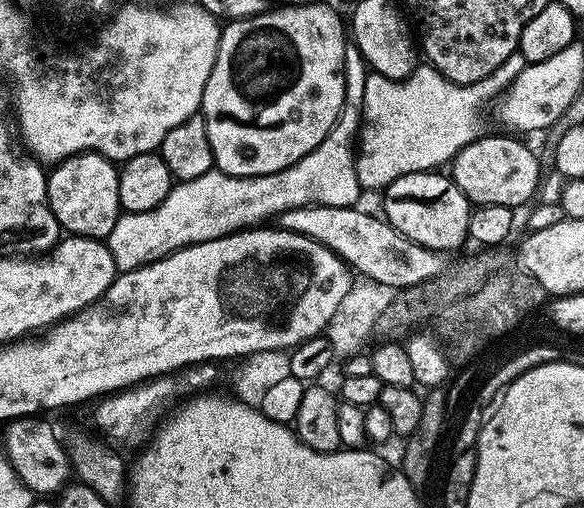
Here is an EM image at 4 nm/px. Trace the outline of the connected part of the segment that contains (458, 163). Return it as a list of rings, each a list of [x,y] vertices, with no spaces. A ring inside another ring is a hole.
[[[485,134],[470,145],[464,146],[455,154],[452,161],[452,179],[454,184],[465,196],[470,199],[474,206],[508,206],[515,210],[521,209],[521,204],[529,205],[530,199],[534,196],[534,191],[538,188],[538,160],[534,157],[534,152],[526,144],[521,144],[518,140],[513,140],[510,136],[492,136]]]

